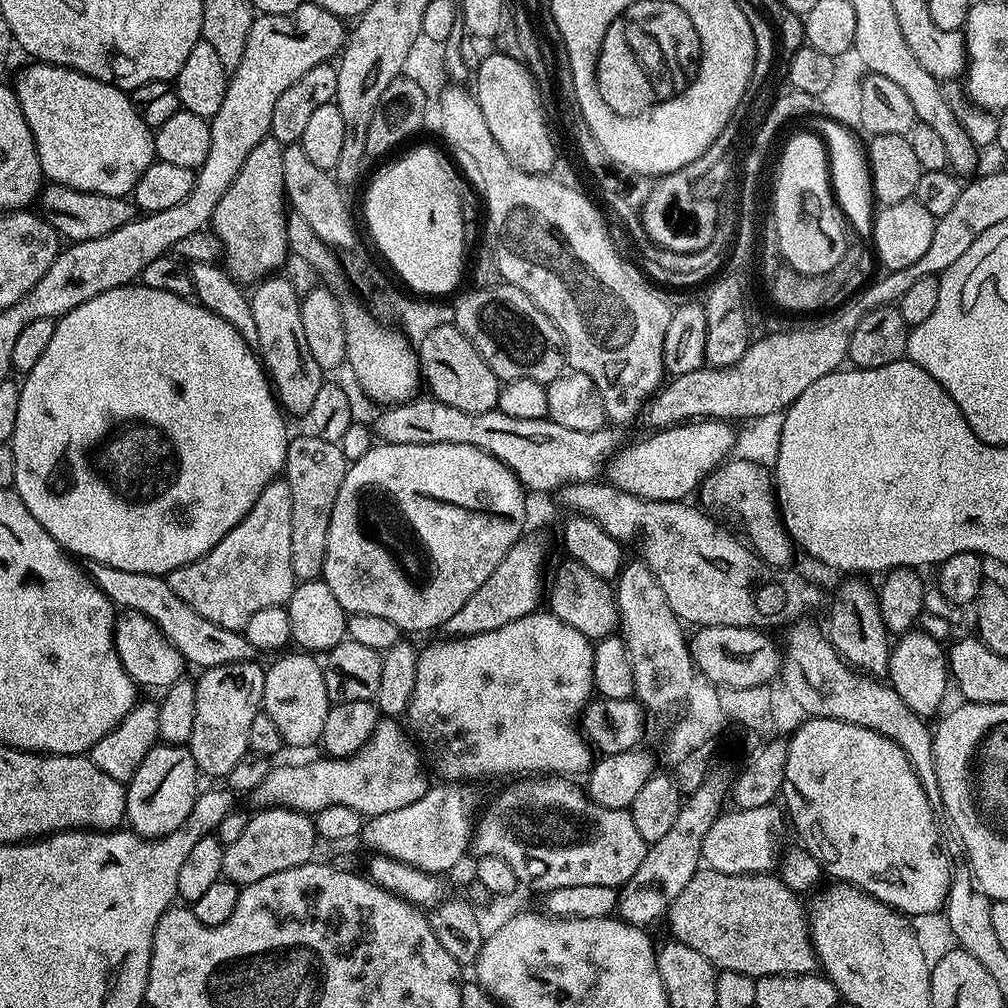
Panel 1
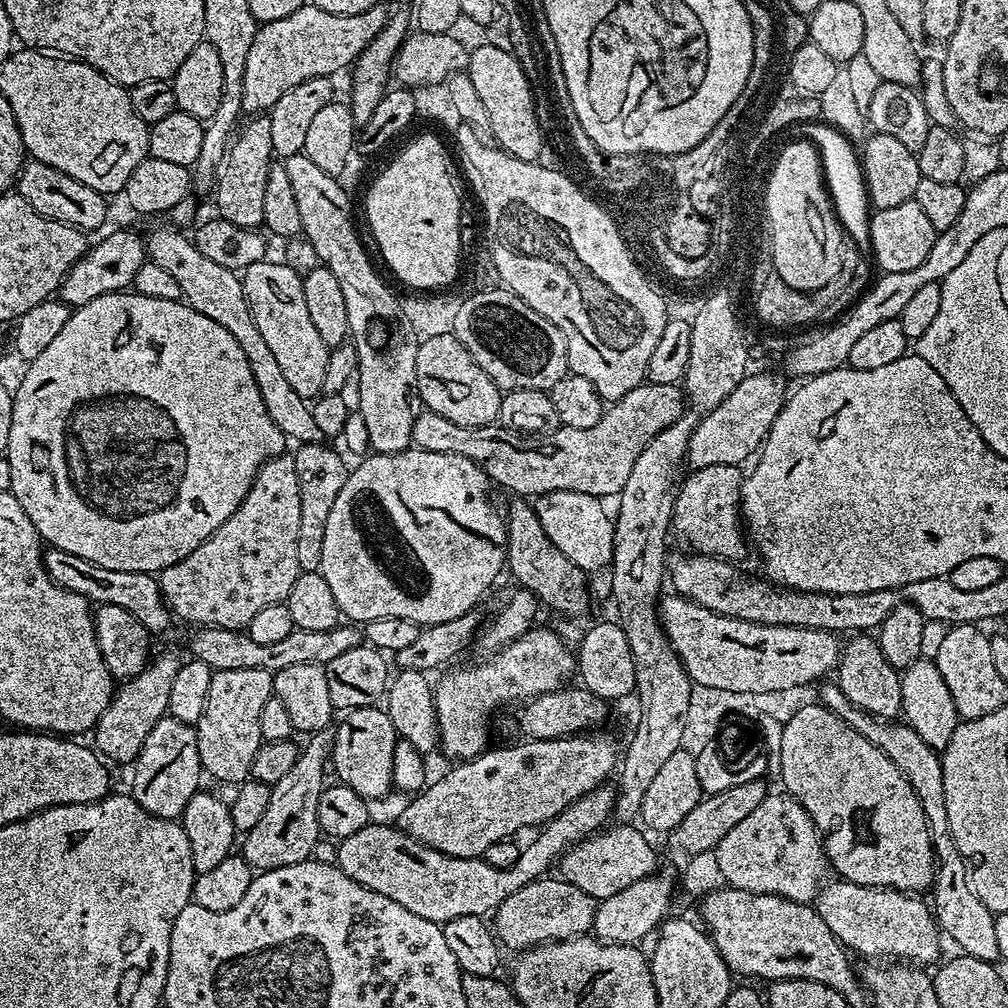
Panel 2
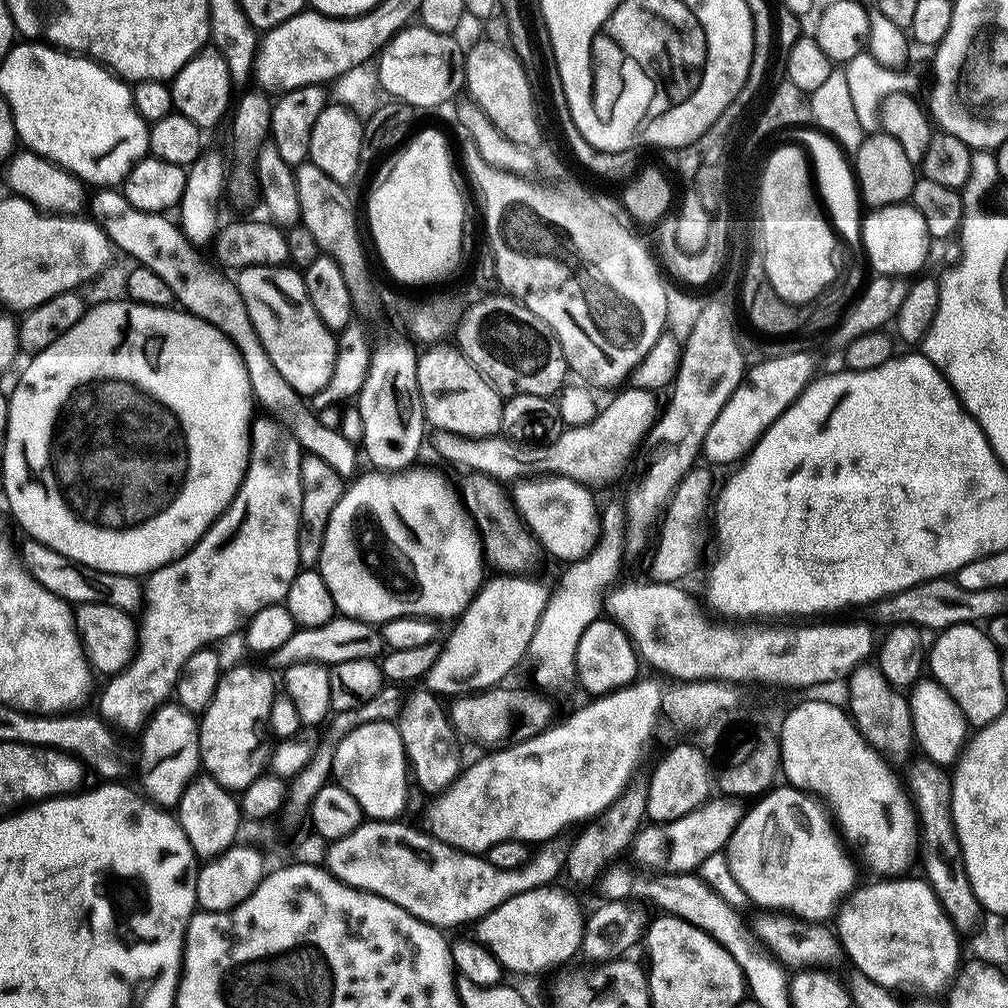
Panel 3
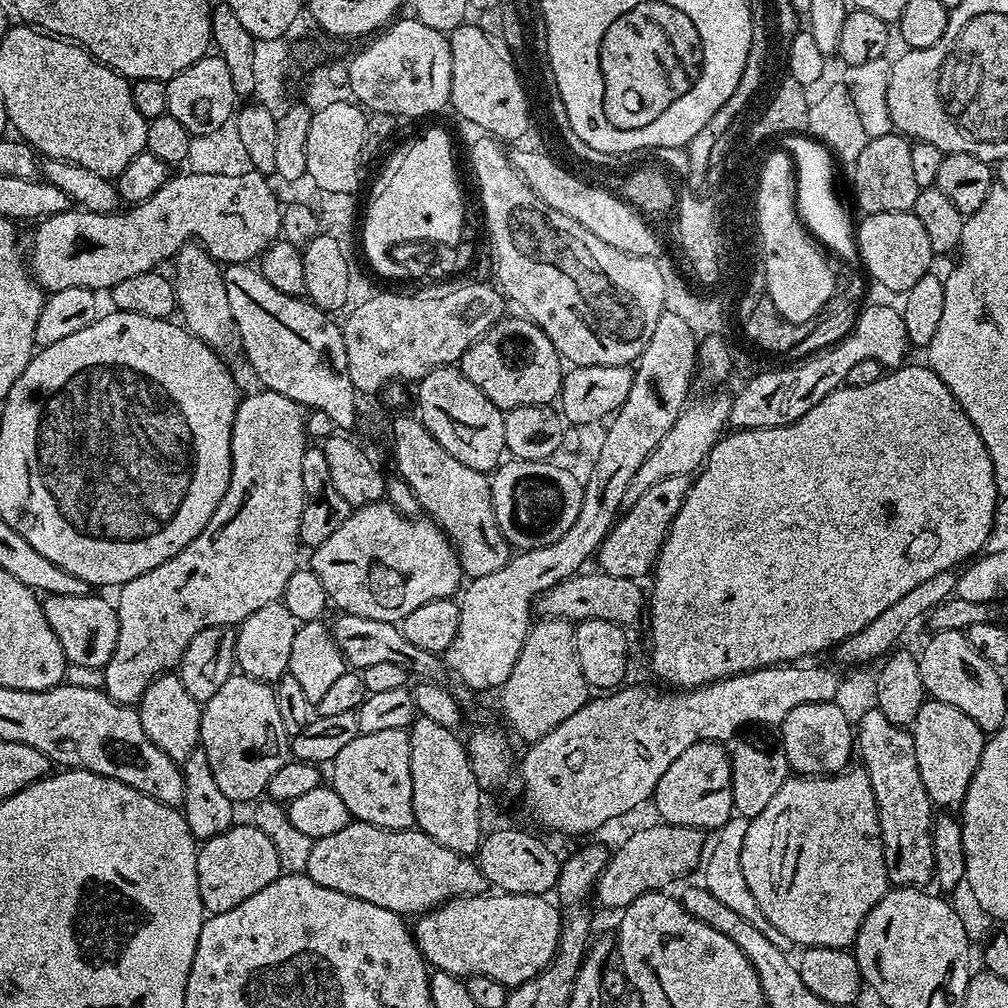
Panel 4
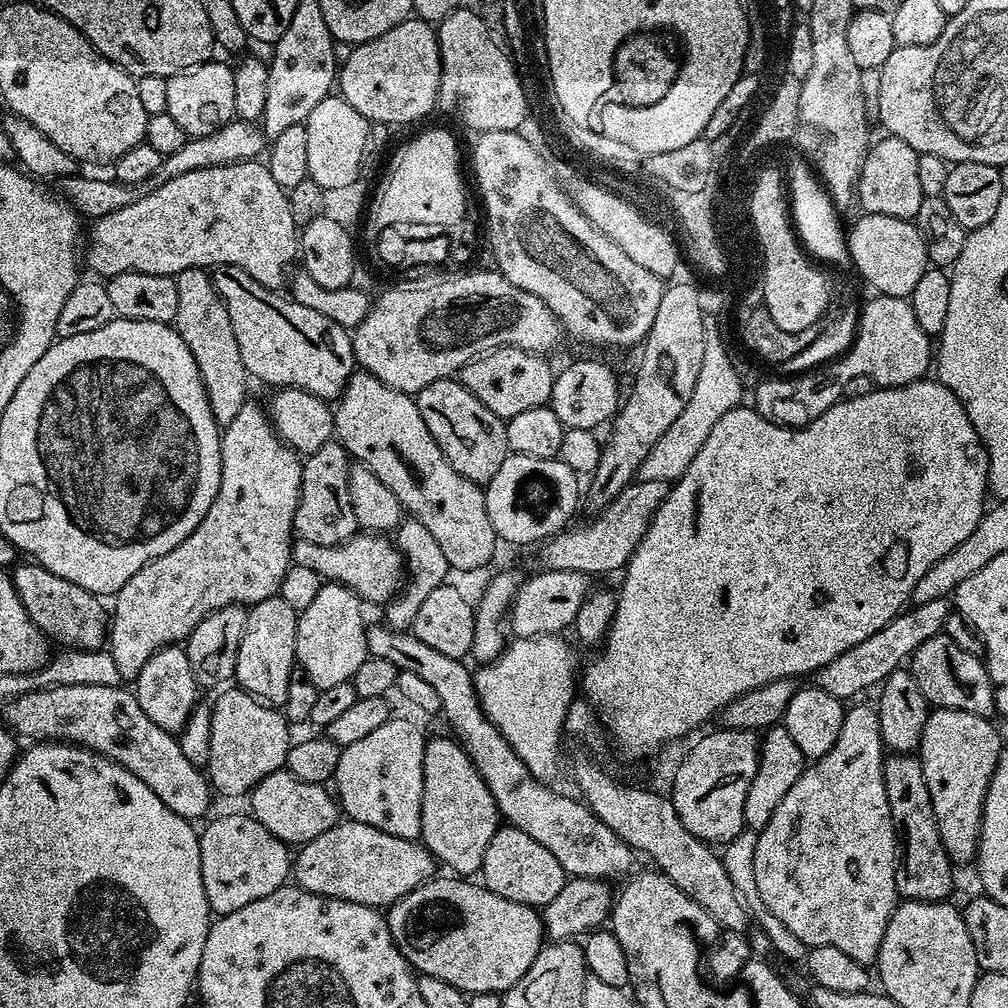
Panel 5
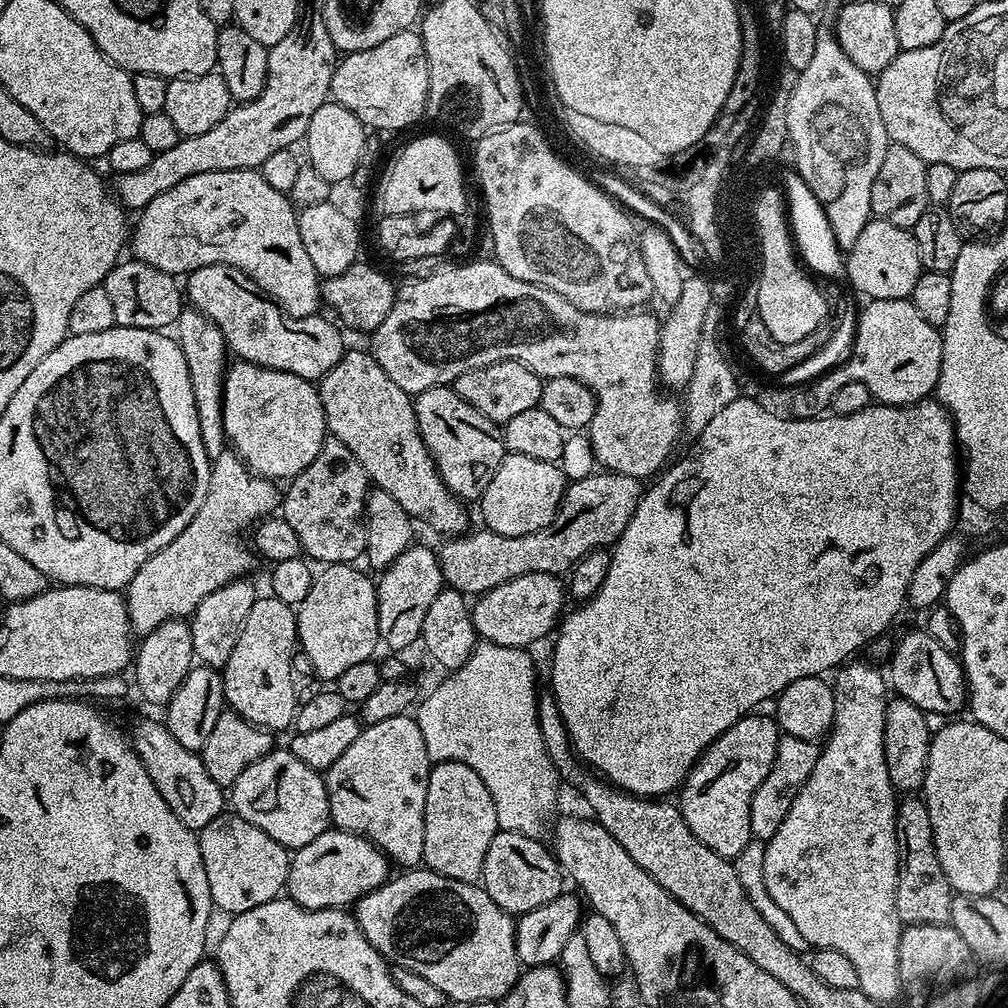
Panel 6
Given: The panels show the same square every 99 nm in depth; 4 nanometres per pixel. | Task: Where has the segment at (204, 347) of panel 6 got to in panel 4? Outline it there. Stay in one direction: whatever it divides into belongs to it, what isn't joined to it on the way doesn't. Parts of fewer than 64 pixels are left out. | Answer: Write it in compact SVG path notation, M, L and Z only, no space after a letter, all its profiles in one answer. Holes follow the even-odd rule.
M199 241L184 243L174 258L176 268L172 273L175 286L176 305L181 321L188 332L217 350L224 350L234 334L233 312L230 310L229 295L226 294L223 269Z

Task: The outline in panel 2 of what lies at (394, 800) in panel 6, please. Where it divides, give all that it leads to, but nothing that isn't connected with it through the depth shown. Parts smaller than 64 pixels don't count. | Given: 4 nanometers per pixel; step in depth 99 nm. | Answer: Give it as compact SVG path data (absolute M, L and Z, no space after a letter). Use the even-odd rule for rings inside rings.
M383 707L353 708L341 723L335 725L337 738L330 759L331 767L336 767L335 779L354 790L363 800L375 802L388 791L393 791L392 771L394 770L394 754L398 737L390 722L387 711Z

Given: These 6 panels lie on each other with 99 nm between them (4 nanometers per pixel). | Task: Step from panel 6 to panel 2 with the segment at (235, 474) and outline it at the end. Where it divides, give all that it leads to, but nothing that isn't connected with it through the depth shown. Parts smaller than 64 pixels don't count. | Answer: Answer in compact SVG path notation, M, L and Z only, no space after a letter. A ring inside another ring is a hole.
M281 454L272 457L260 468L252 489L222 526L198 550L186 558L174 562L174 566L159 573L160 589L164 603L177 621L189 620L192 626L247 629L250 618L265 606L283 604L288 599L296 579L300 577L298 566L298 518L302 518L302 498L298 490L296 457ZM164 652L157 660L155 657L137 676L132 676L119 685L94 729L95 751L105 761L113 765L135 765L146 738L150 738L150 730L154 730L160 719L168 715L170 686L174 686L174 674L180 669L181 663L181 657L176 657L172 652Z

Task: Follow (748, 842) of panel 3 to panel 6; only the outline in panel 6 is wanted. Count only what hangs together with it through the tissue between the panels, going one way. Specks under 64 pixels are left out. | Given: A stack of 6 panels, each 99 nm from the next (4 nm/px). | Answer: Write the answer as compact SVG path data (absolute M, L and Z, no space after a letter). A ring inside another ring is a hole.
M848 662L843 665L835 673L836 680L832 684L832 693L836 701L834 702L834 722L832 723L832 730L828 733L826 739L823 741L820 757L818 762L814 766L814 770L810 774L808 781L802 786L802 790L794 798L794 802L790 806L790 810L786 814L786 818L782 818L782 826L778 826L778 834L774 834L774 838L770 838L766 841L764 846L764 862L762 864L762 870L764 877L766 878L766 888L770 890L770 898L774 898L774 902L778 902L779 908L787 914L793 922L798 925L798 930L802 934L802 938L806 938L806 942L813 949L817 948L829 948L830 950L838 950L838 954L846 954L846 958L850 958L850 962L854 962L854 970L858 970L858 978L860 979L860 991L866 993L870 998L874 998L881 1004L881 1006L888 1006L897 999L898 1001L902 996L902 989L900 987L900 971L898 970L898 952L900 950L900 934L902 931L902 925L898 918L898 906L896 905L896 891L898 890L898 870L900 869L900 851L898 850L898 838L896 837L896 811L898 809L898 793L893 788L890 782L890 770L886 770L886 754L884 753L884 727L886 726L886 710L888 709L888 701L890 699L890 688L886 683L886 676L883 671L880 672L872 664L852 664L856 662Z

